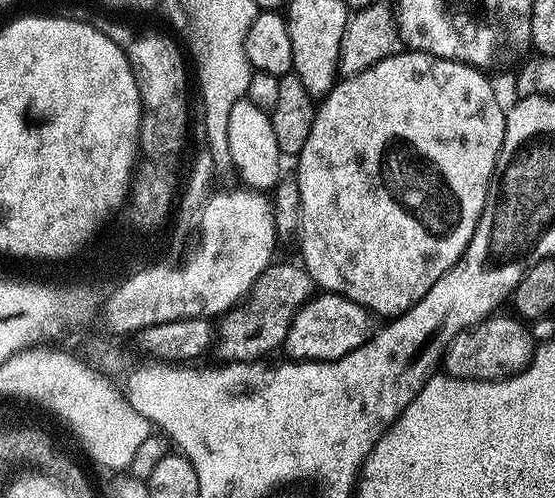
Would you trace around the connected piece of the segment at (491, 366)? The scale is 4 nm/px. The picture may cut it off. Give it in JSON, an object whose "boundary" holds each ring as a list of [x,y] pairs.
{"boundary":[[[490,316],[478,326],[459,332],[459,336],[449,342],[443,359],[444,373],[462,382],[499,382],[529,367],[535,349],[530,327],[513,316],[497,317]]]}

